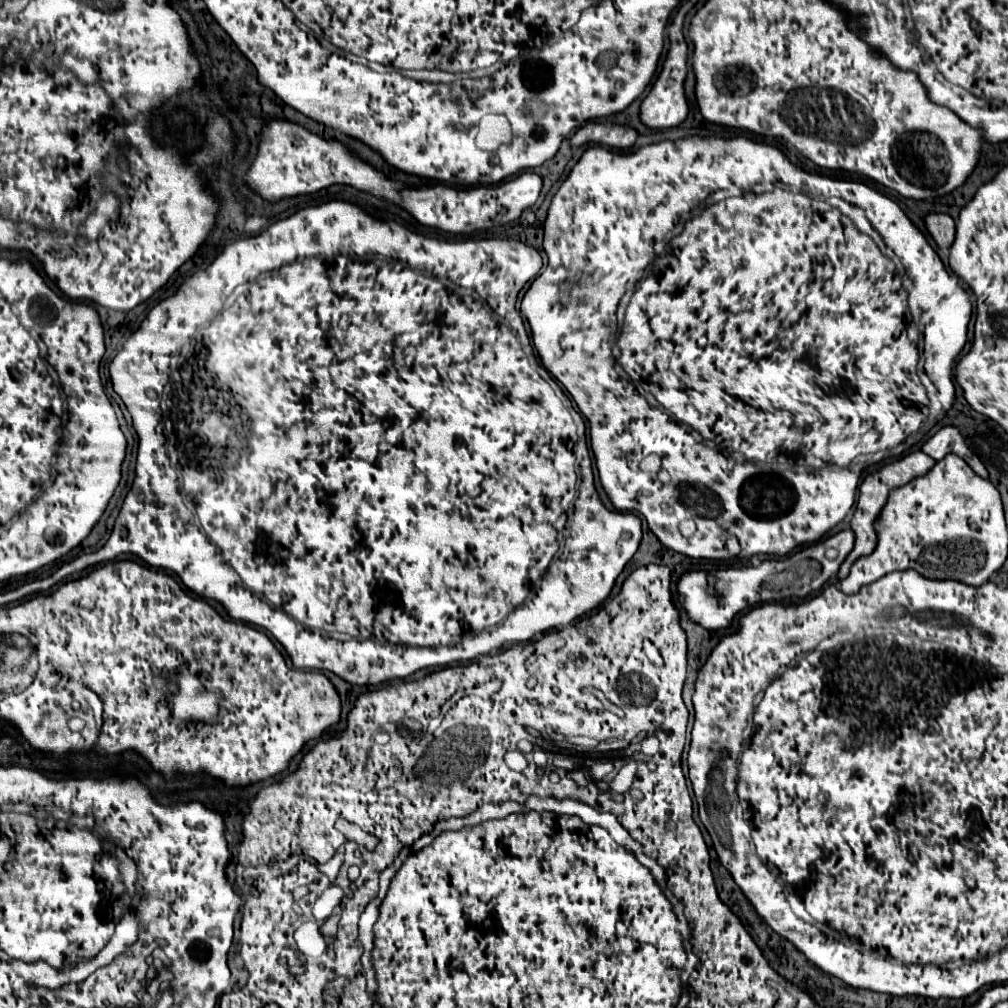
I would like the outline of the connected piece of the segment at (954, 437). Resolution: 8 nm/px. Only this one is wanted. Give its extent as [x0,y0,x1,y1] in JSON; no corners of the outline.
[922,426,990,478]

